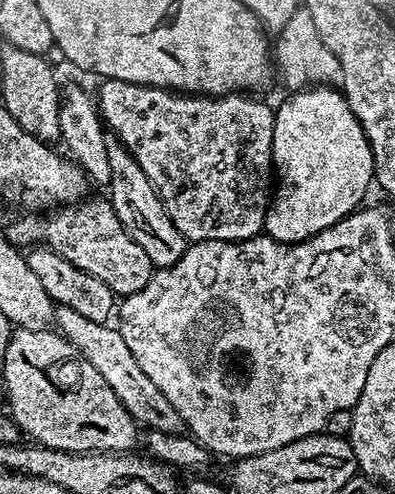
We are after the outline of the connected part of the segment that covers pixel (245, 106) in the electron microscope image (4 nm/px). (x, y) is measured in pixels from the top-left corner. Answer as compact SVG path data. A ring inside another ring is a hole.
M102 79L101 89L95 92L95 103L99 115L108 131L120 140L121 145L143 166L143 174L151 178L151 186L159 194L163 206L167 206L167 214L171 214L171 222L184 234L186 241L198 240L250 240L253 236L262 235L265 226L265 215L271 199L271 173L273 172L273 117L272 107L268 108L253 94L230 94L228 96L203 96L200 94L182 94L167 88L152 88L131 82Z

